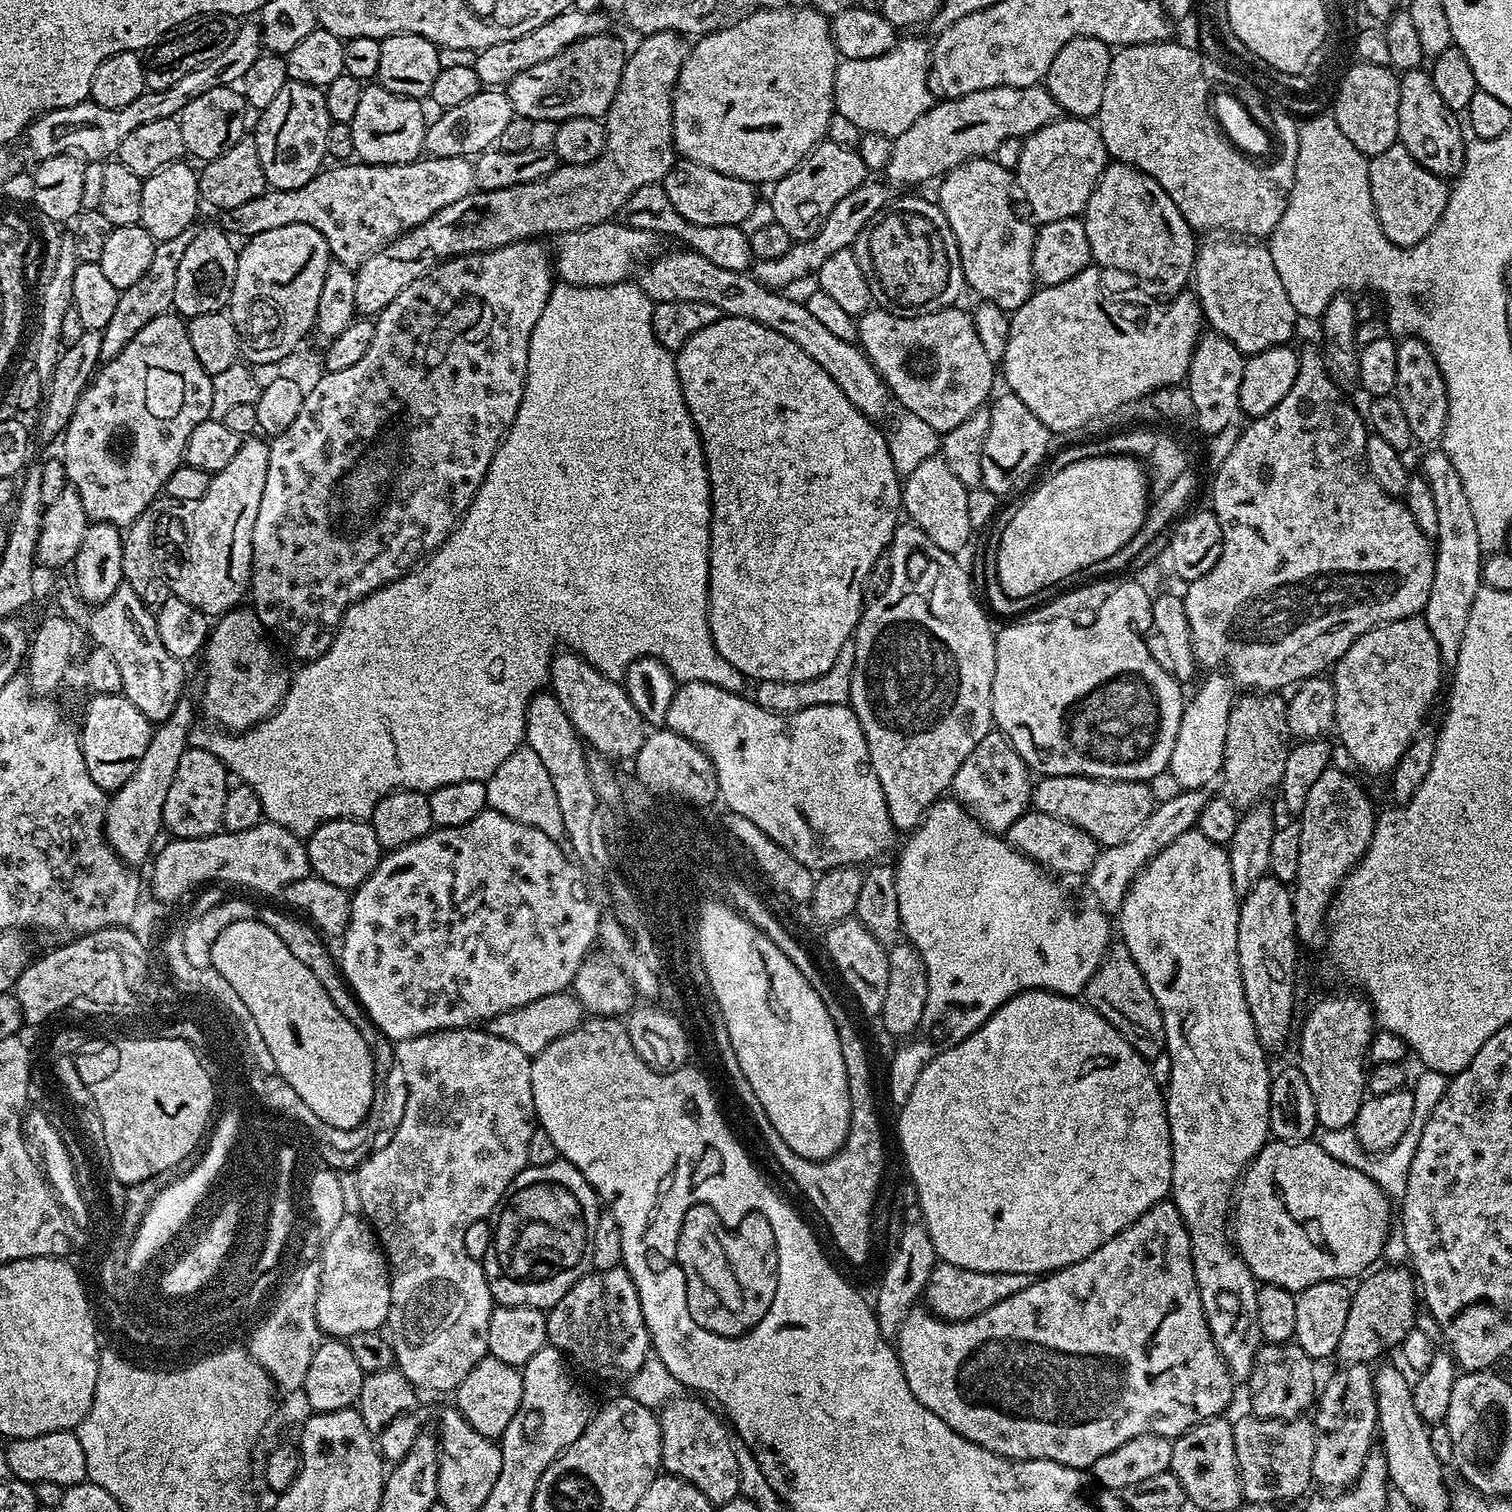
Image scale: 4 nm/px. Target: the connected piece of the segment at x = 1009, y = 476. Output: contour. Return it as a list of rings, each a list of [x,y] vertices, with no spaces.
[[[1005,391],[1003,395],[1000,397],[997,395],[990,404],[990,430],[986,433],[985,444],[982,445],[980,479],[982,487],[1001,498],[1007,497],[1007,492],[1027,472],[1034,471],[1040,463],[1041,467],[1050,452],[1050,433],[1047,426],[1038,422],[1034,414],[1030,414],[1030,409],[1026,407],[1026,402],[1022,402],[1022,398],[1018,398],[1010,391]]]

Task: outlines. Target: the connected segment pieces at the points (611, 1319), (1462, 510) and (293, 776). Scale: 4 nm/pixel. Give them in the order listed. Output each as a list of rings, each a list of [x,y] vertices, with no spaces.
[[[622,1266],[584,1273],[553,1308],[547,1309],[548,1344],[563,1352],[577,1369],[600,1380],[628,1382],[650,1356],[650,1341],[638,1292]]]
[[[1431,449],[1422,460],[1420,474],[1430,486],[1437,507],[1438,534],[1434,537],[1435,568],[1431,582],[1430,597],[1422,613],[1425,622],[1438,644],[1440,660],[1446,666],[1454,666],[1461,652],[1462,638],[1465,637],[1466,625],[1469,622],[1470,608],[1478,590],[1482,587],[1481,566],[1484,553],[1478,542],[1474,514],[1470,502],[1462,488],[1458,472],[1454,470],[1449,456],[1441,449]]]
[[[636,282],[611,284],[601,288],[576,288],[573,284],[557,283],[552,289],[548,305],[542,310],[542,318],[538,318],[538,322],[532,331],[532,341],[528,347],[528,377],[524,383],[524,393],[522,394],[522,402],[518,406],[518,414],[512,425],[508,427],[504,441],[498,446],[498,450],[488,467],[486,478],[476,492],[476,497],[470,502],[470,506],[464,512],[459,524],[442,542],[442,546],[431,553],[419,566],[407,572],[406,575],[399,576],[386,586],[374,590],[366,598],[359,600],[357,604],[351,604],[344,611],[344,616],[340,620],[339,626],[336,627],[336,635],[333,636],[330,647],[317,660],[307,661],[303,666],[300,666],[297,672],[295,669],[286,698],[279,708],[271,716],[266,717],[262,723],[257,724],[255,728],[243,729],[239,734],[233,734],[227,730],[207,732],[204,726],[193,727],[193,731],[196,733],[196,748],[204,748],[210,754],[214,754],[214,758],[223,762],[224,767],[239,783],[248,784],[250,790],[254,790],[254,794],[258,794],[258,802],[262,802],[264,820],[267,823],[277,824],[286,830],[290,830],[296,836],[307,838],[311,836],[316,827],[331,820],[367,821],[371,817],[374,806],[378,806],[381,798],[388,796],[391,792],[403,790],[427,794],[438,786],[446,786],[450,782],[487,780],[490,774],[494,774],[494,770],[498,770],[498,766],[502,766],[502,762],[506,762],[506,758],[510,758],[510,754],[514,754],[514,750],[518,750],[525,743],[524,727],[526,726],[527,706],[531,702],[532,696],[549,683],[548,668],[552,664],[552,657],[558,646],[563,646],[565,649],[577,653],[586,663],[594,666],[604,676],[620,678],[623,672],[625,674],[629,671],[635,660],[652,657],[665,664],[674,680],[680,684],[704,682],[731,692],[743,693],[745,691],[745,676],[737,668],[730,666],[730,662],[726,662],[726,658],[722,658],[718,654],[718,650],[714,646],[712,631],[708,625],[708,551],[710,550],[710,525],[712,525],[712,491],[708,481],[708,467],[704,461],[704,447],[700,441],[700,435],[694,426],[692,415],[688,412],[686,402],[682,398],[682,386],[678,382],[678,374],[676,373],[676,357],[668,351],[666,346],[662,346],[658,342],[658,338],[654,334],[654,326],[652,325],[653,307],[654,301],[642,291],[639,283]]]

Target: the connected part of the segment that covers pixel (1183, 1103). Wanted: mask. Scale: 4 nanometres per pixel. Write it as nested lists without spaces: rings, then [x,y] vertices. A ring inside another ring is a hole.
[[[1195,830],[1174,838],[1170,846],[1166,846],[1150,861],[1145,868],[1132,880],[1127,894],[1118,913],[1120,919],[1119,939],[1130,950],[1134,962],[1138,962],[1138,970],[1142,970],[1142,978],[1146,978],[1146,986],[1150,986],[1150,994],[1158,1002],[1162,1010],[1162,1022],[1166,1026],[1166,1060],[1172,1063],[1168,1072],[1168,1092],[1166,1091],[1166,1107],[1168,1110],[1168,1129],[1172,1143],[1172,1190],[1170,1199],[1176,1205],[1178,1214],[1182,1214],[1182,1222],[1190,1234],[1190,1250],[1194,1262],[1194,1278],[1198,1282],[1198,1294],[1202,1298],[1202,1310],[1206,1314],[1206,1322],[1210,1326],[1210,1334],[1228,1364],[1228,1373],[1233,1381],[1247,1381],[1250,1370],[1254,1366],[1254,1358],[1261,1346],[1260,1327],[1258,1326],[1258,1281],[1252,1275],[1246,1262],[1236,1251],[1230,1239],[1230,1213],[1234,1208],[1234,1193],[1244,1175],[1245,1168],[1269,1143],[1270,1133],[1268,1119],[1271,1108],[1272,1076],[1268,1072],[1266,1050],[1260,1045],[1258,1034],[1254,1030],[1254,1018],[1250,1018],[1250,1006],[1246,1006],[1246,990],[1242,986],[1242,970],[1238,962],[1238,914],[1240,900],[1234,890],[1234,882],[1230,878],[1230,862],[1228,853],[1221,845],[1210,842],[1202,833]]]

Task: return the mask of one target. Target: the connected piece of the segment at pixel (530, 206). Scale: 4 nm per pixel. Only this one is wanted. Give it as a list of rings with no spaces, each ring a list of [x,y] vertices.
[[[660,32],[643,37],[636,49],[627,53],[622,70],[620,85],[616,97],[603,117],[604,149],[594,162],[585,164],[561,163],[546,178],[538,178],[534,182],[526,182],[518,186],[506,186],[502,190],[473,190],[466,198],[458,198],[458,202],[450,202],[450,206],[442,206],[438,214],[426,218],[418,226],[414,226],[397,240],[380,248],[360,268],[355,269],[356,276],[356,311],[365,317],[375,317],[410,282],[425,276],[431,268],[444,260],[455,256],[469,256],[475,252],[498,250],[507,244],[519,240],[555,237],[557,234],[573,232],[579,228],[589,228],[595,224],[609,223],[619,213],[622,202],[634,194],[641,186],[650,186],[663,181],[664,175],[672,169],[674,163],[674,145],[672,142],[672,97],[676,91],[676,79],[690,51],[685,37],[677,32]]]

